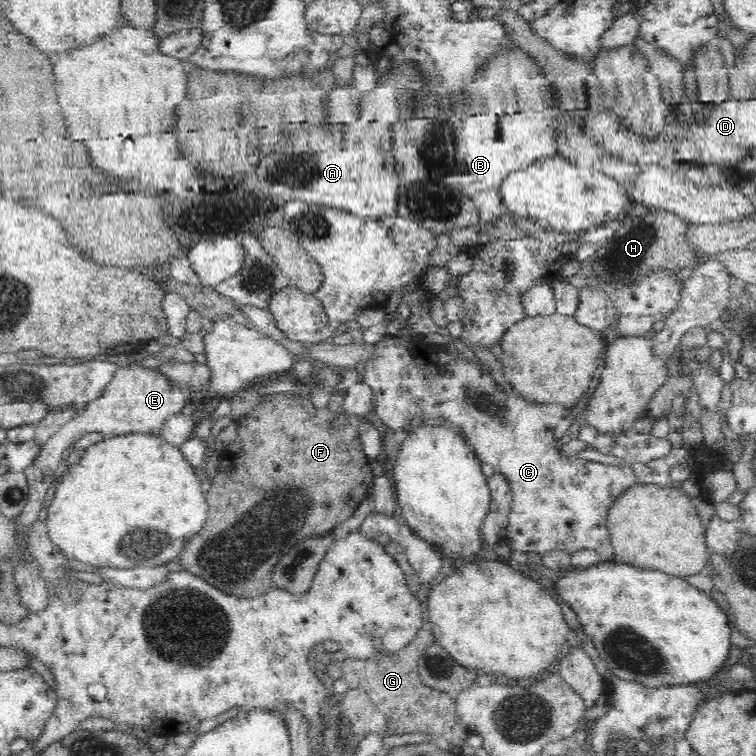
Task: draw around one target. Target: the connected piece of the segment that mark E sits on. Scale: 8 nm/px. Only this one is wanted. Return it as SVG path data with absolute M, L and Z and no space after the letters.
M138 364L126 366L126 368L118 367L118 370L114 372L114 378L110 380L98 398L88 402L82 413L78 414L74 420L70 420L68 424L64 424L43 445L42 452L33 460L32 466L25 470L30 496L24 510L14 518L20 523L20 531L38 518L38 513L44 506L48 488L53 486L53 472L60 466L62 454L72 443L91 432L100 433L105 438L129 433L159 436L166 420L174 414L179 414L186 402L187 398L183 389L161 372L160 368L144 368Z

